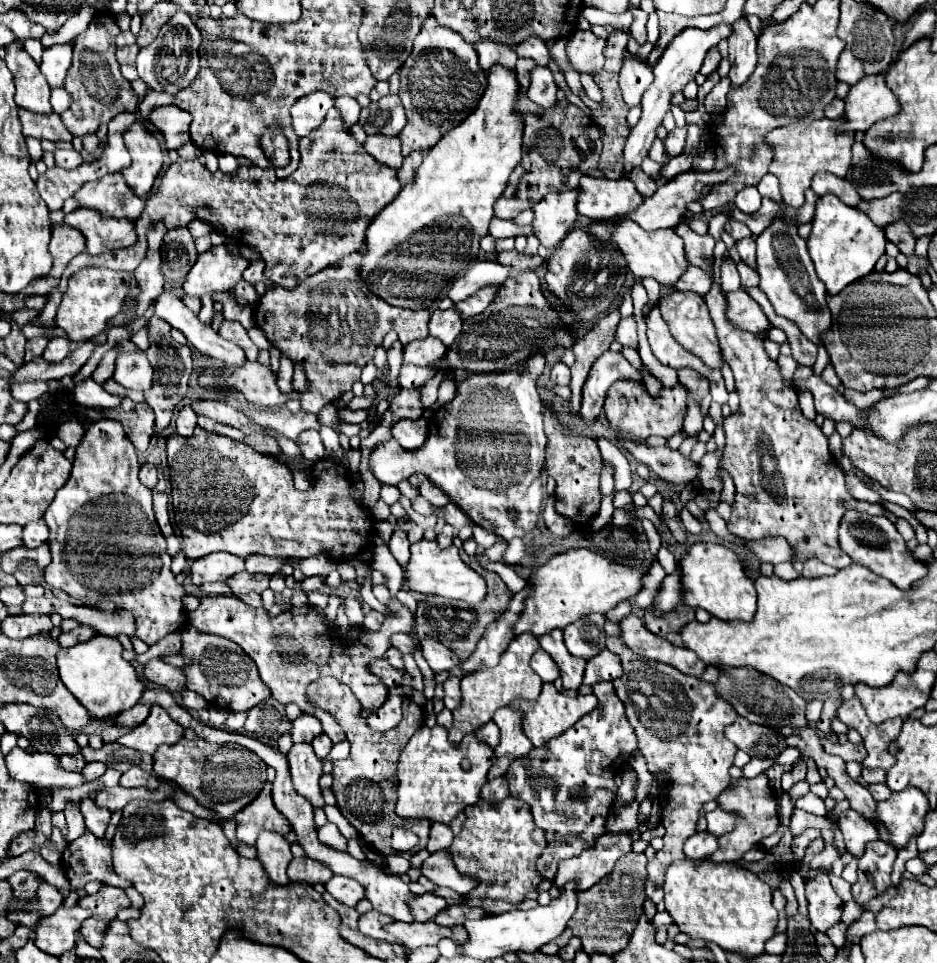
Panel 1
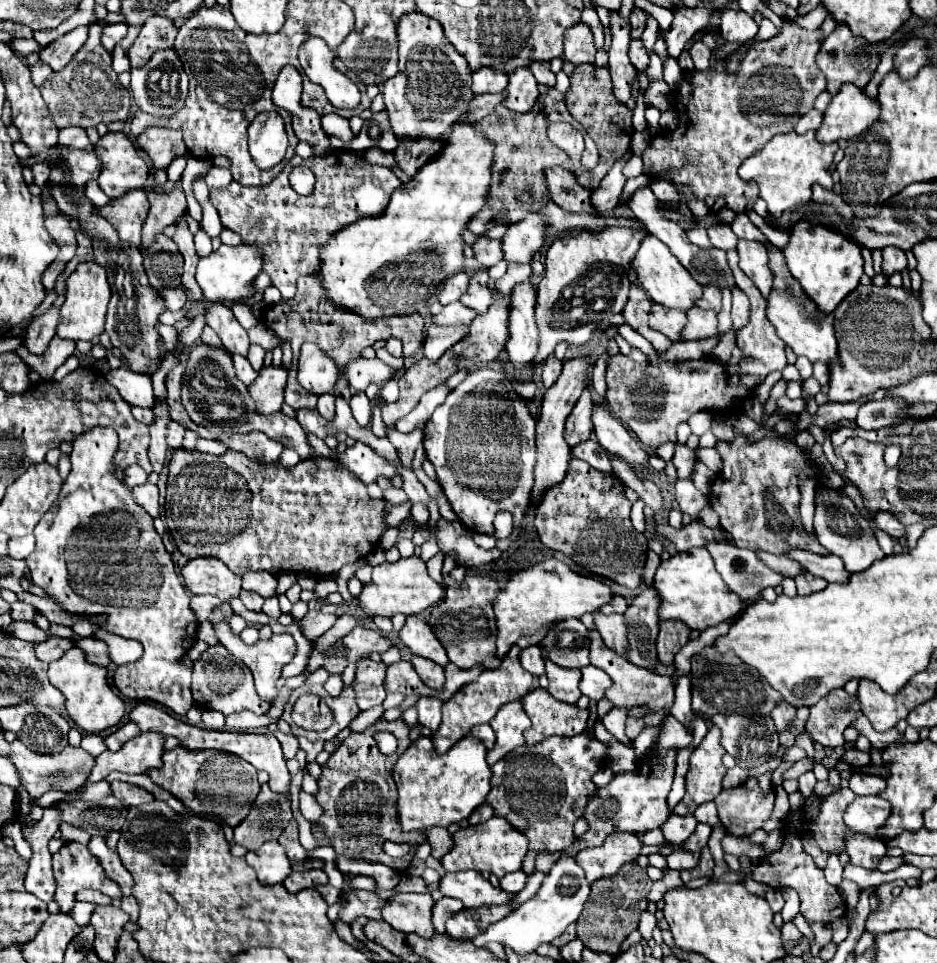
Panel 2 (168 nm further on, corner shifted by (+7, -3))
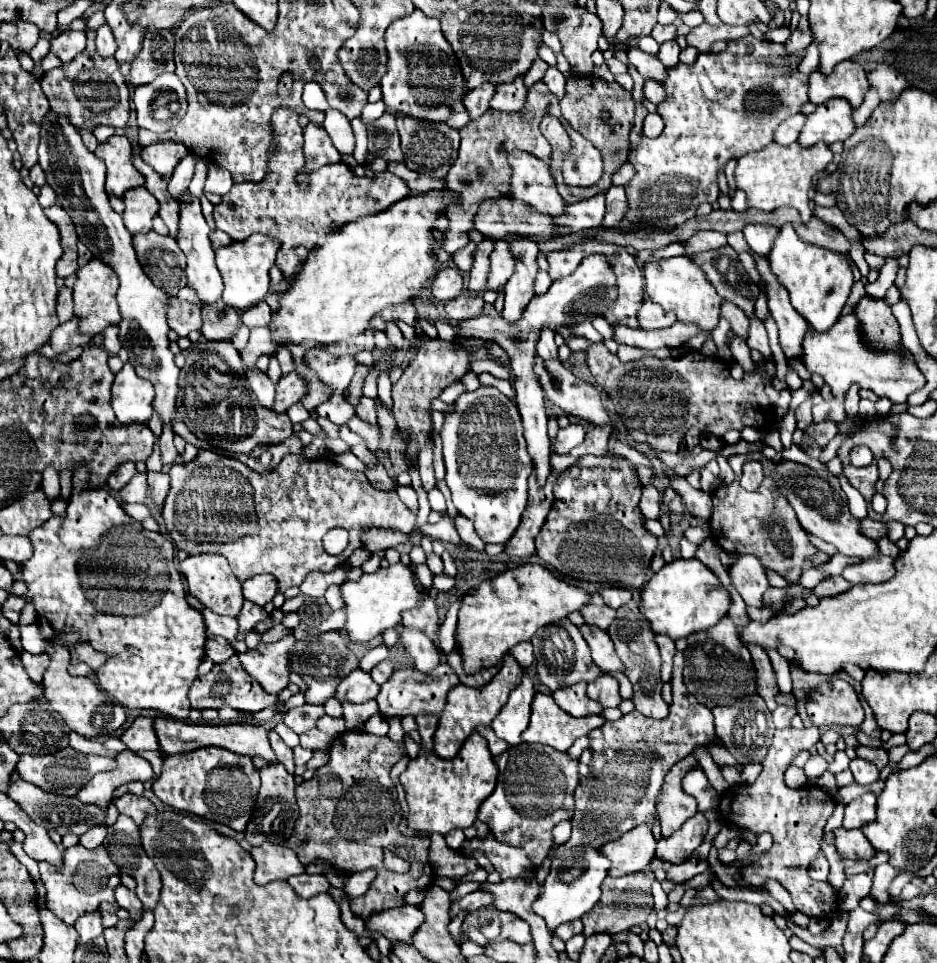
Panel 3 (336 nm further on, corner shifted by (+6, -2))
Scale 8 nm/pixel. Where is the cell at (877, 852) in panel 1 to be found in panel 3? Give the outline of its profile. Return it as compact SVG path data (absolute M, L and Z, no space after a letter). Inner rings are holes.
M837 828L833 830L835 836L835 848L843 858L873 858L875 850L867 842L861 830L845 830Z

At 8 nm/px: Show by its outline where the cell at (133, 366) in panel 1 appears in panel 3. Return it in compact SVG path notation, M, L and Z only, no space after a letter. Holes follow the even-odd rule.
M125 364L111 384L111 406L115 416L123 424L139 422L147 426L153 416L153 398L155 390L151 382L137 376L131 364Z

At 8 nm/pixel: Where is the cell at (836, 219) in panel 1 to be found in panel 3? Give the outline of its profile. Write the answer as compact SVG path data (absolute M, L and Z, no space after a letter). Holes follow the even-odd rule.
M785 224L775 238L775 246L771 248L771 254L767 256L767 260L779 284L785 286L785 290L789 292L791 306L811 324L813 330L817 332L829 330L841 316L841 310L853 286L853 274L843 254L803 242L795 234L793 226Z

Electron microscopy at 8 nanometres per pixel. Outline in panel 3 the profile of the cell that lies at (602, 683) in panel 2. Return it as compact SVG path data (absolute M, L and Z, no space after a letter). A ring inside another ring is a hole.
M603 676L597 678L595 682L591 682L587 686L587 696L593 698L595 702L599 702L605 708L613 708L619 706L621 696L619 696L619 682L611 676Z

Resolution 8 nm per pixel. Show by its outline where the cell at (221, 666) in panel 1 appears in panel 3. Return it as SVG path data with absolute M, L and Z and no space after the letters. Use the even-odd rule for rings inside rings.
M231 656L227 662L215 664L209 674L195 678L195 682L191 684L191 690L189 690L189 700L191 700L191 706L197 708L197 710L219 708L223 704L229 704L231 708L235 708L239 712L255 714L255 712L259 712L259 710L269 708L271 704L275 704L277 696L263 692L263 688L249 674L243 672L243 666L241 666L239 658Z

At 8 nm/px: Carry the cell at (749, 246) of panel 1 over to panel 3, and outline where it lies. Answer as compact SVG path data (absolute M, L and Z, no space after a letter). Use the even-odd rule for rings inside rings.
M755 256L755 262L757 262L759 274L767 280L767 296L769 296L767 304L769 304L771 316L775 318L775 322L779 326L779 344L781 344L787 360L801 360L801 356L803 356L801 344L807 334L807 322L799 314L795 314L795 310L787 298L787 290L783 286L779 286L779 282L775 280L775 274L771 272L767 258Z

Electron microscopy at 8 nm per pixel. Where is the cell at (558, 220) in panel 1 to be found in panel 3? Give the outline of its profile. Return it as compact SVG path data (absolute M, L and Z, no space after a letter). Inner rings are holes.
M497 240L495 242L495 250L491 254L491 268L489 268L489 276L487 276L487 290L499 292L501 286L507 284L507 280L513 274L515 268L515 258L511 256L511 248L505 240Z

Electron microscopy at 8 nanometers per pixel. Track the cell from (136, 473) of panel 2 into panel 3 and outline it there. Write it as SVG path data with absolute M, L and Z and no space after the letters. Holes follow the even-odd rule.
M125 462L123 466L119 466L119 470L115 470L115 474L111 474L111 478L107 478L107 486L111 490L121 490L135 474L135 464L133 462Z

